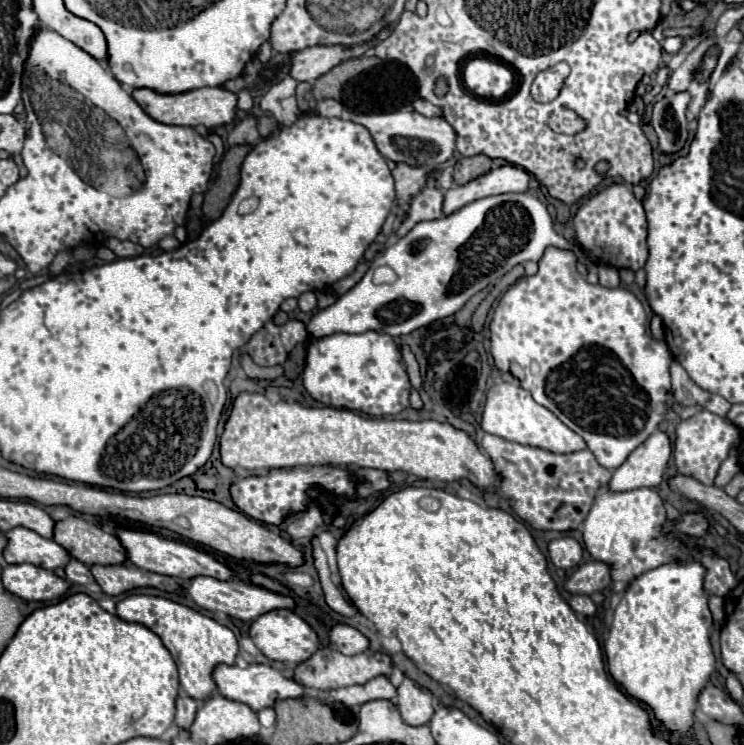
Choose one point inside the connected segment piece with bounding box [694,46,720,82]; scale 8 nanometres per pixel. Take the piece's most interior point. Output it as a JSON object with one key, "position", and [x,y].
{"position":[710,59]}

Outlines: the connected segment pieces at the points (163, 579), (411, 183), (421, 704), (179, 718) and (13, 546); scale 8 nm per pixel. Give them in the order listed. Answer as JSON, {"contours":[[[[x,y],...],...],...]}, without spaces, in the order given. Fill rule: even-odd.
{"contours":[[[[132,564],[92,566],[90,572],[92,572],[94,580],[98,582],[98,586],[110,596],[118,596],[118,594],[128,592],[132,588],[144,588],[144,586],[152,586],[152,588],[166,590],[166,592],[174,592],[180,588],[180,582],[176,578],[154,574],[148,570],[140,570]]],[[[398,164],[396,170],[392,170],[396,180],[396,196],[398,204],[408,208],[408,202],[412,196],[426,184],[426,170],[424,168],[410,168],[406,164]]],[[[404,678],[404,682],[398,686],[398,708],[406,724],[428,724],[434,714],[434,696],[420,688],[414,680]]],[[[180,694],[176,698],[176,724],[178,724],[178,728],[188,728],[194,720],[196,710],[198,710],[198,700],[194,700],[186,694]]],[[[12,528],[8,532],[4,532],[8,544],[2,550],[4,560],[8,564],[34,564],[40,566],[44,570],[56,570],[66,566],[66,562],[70,560],[68,552],[58,546],[54,540],[42,538],[40,534],[28,530],[28,528]]]]}

